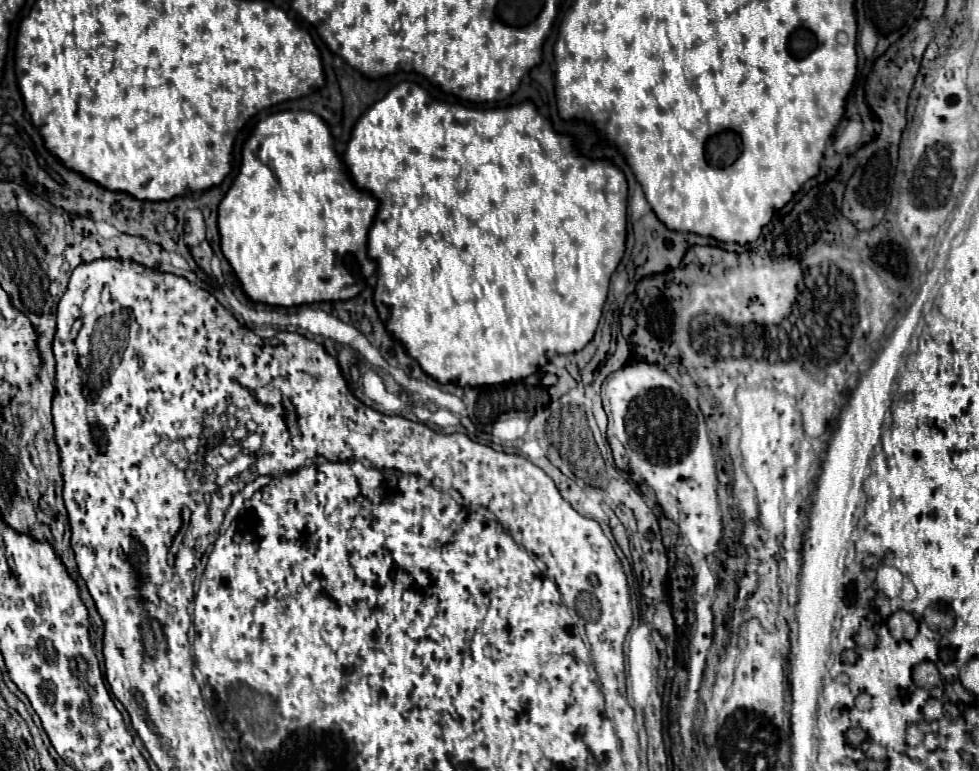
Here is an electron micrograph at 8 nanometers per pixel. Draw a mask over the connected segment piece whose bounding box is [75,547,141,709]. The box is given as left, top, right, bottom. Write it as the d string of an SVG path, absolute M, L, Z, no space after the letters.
M77 547L75 559L79 565L79 573L87 583L87 589L97 605L97 611L105 623L103 637L103 655L105 655L105 675L111 685L113 695L123 703L123 707L133 707L129 703L129 691L125 691L125 683L121 683L121 659L117 659L117 643L121 643L121 655L125 651L133 651L133 635L137 635L141 625L133 623L133 569L125 555L85 555L85 547Z

